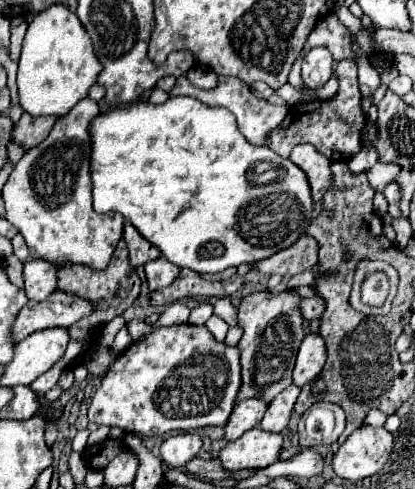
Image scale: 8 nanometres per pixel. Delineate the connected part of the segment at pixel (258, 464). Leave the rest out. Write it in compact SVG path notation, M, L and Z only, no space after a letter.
M252 428L240 440L228 442L228 446L220 452L220 460L228 470L244 470L244 468L266 468L278 462L282 452L284 436L276 432L266 432L262 428Z

